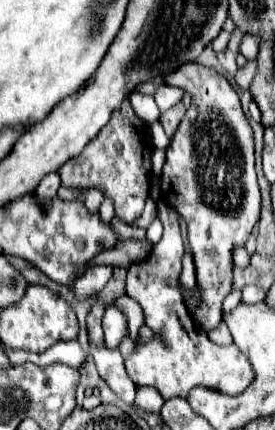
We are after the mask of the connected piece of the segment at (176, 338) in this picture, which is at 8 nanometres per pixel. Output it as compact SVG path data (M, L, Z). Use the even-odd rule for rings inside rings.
M159 200L159 220L163 222L163 238L153 246L151 254L129 266L127 272L127 296L137 300L145 310L145 324L153 330L155 338L147 344L135 348L135 352L125 360L127 374L139 386L153 386L159 390L163 400L181 396L187 398L189 392L197 386L219 390L223 394L241 394L253 380L251 364L235 344L217 346L207 334L199 332L193 326L193 320L187 312L183 296L179 292L179 277L182 270L182 258L185 254L183 236L181 236L181 216L169 208L167 202Z

